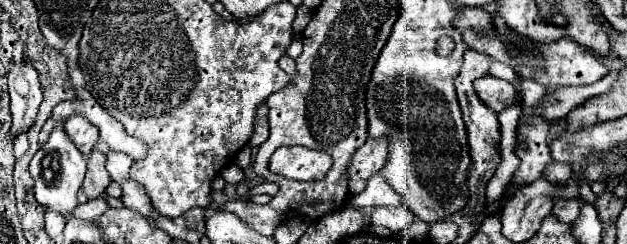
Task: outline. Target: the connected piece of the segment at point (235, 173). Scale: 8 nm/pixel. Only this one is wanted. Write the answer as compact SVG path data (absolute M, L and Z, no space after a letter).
M238 164L226 166L220 176L222 176L228 184L238 184L238 182L244 182L244 180L246 180L246 176L244 176L244 172L242 172L242 168L240 168Z

